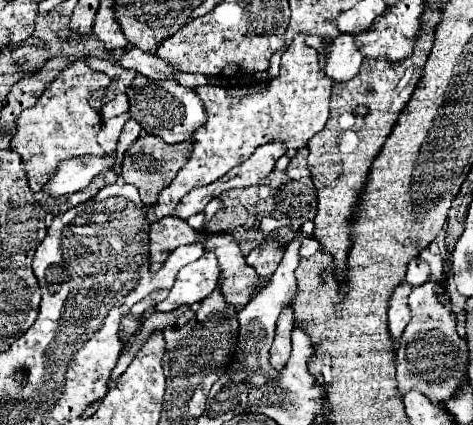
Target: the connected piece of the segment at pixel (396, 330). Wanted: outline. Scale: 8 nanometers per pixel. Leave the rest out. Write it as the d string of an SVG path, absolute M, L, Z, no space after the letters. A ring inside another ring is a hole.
M402 280L390 298L388 326L390 326L390 334L394 340L402 336L406 324L410 322L410 308L408 308L408 294L410 292L412 292L412 286L406 280Z

